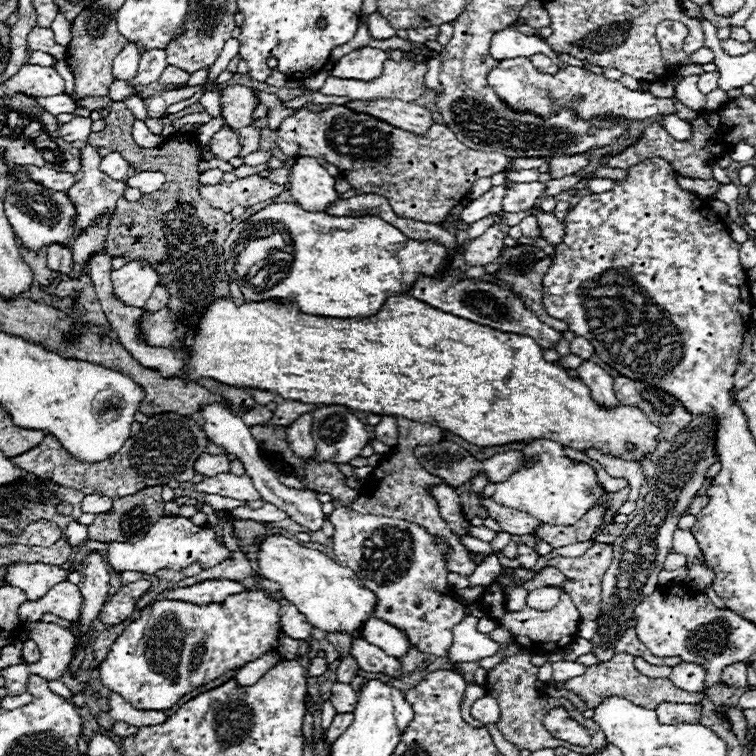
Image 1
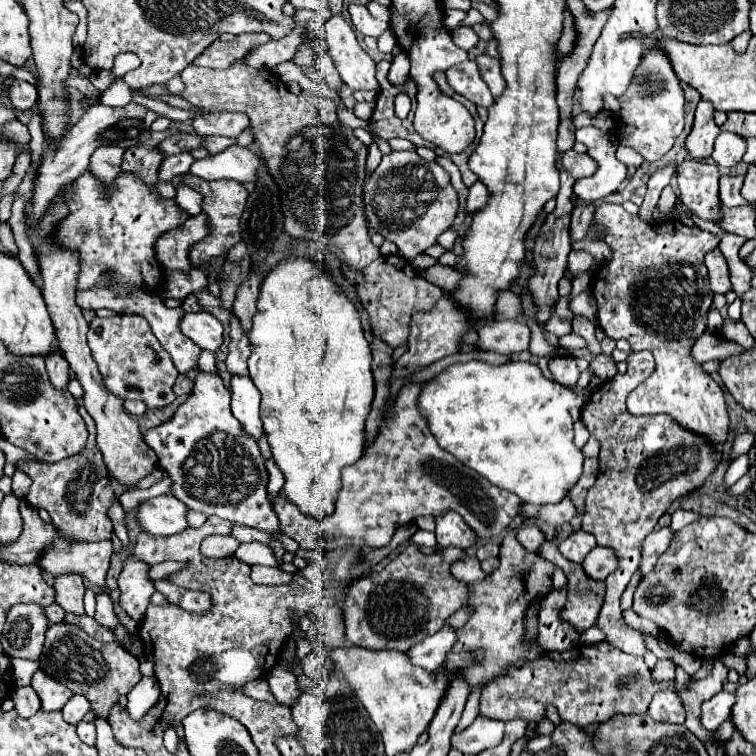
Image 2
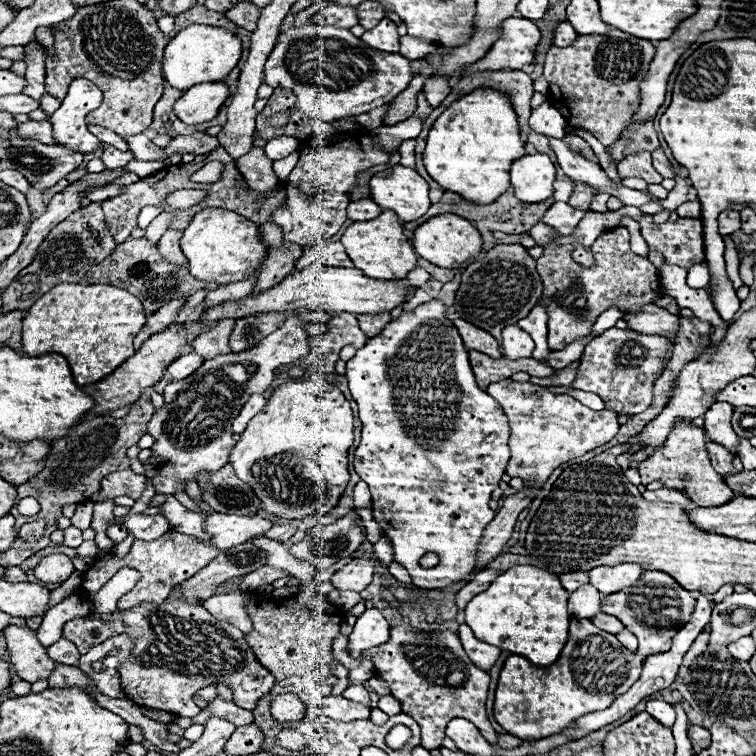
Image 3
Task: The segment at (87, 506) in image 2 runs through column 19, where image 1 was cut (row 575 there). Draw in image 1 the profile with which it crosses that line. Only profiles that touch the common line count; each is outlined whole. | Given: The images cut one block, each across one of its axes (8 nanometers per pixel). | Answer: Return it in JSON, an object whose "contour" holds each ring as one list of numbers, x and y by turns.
{"contour":[[398,418,398,446,396,446,398,452,394,452,390,456,384,456,380,460,380,464,374,468,374,472,366,478,358,500,352,504,352,510,360,512,360,514,374,514,374,516,410,520,410,522,416,522,416,524,424,526,428,534,432,534,436,538,444,538,450,544,450,552,446,556,448,570,470,576,478,564,470,560,468,550,460,544,460,536,456,536,448,528,448,524,438,516,436,500,430,498,424,490,424,486,428,486,428,484,444,484,444,482,436,480,436,476,430,476,428,472,424,472,424,468,420,466,420,462,412,454,414,446,418,446,418,444,436,444,440,440,442,440,442,430,440,428,420,424,420,422,412,422,412,420,406,420,406,418]]}

